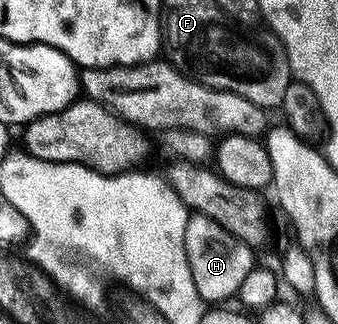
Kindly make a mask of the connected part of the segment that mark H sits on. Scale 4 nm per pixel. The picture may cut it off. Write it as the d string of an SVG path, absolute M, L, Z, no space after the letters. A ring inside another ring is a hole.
M201 213L189 216L184 230L184 249L188 253L188 265L192 269L196 289L207 305L222 305L225 299L233 300L240 285L244 285L244 277L248 277L250 270L256 266L255 252L250 244L237 239L212 217Z

